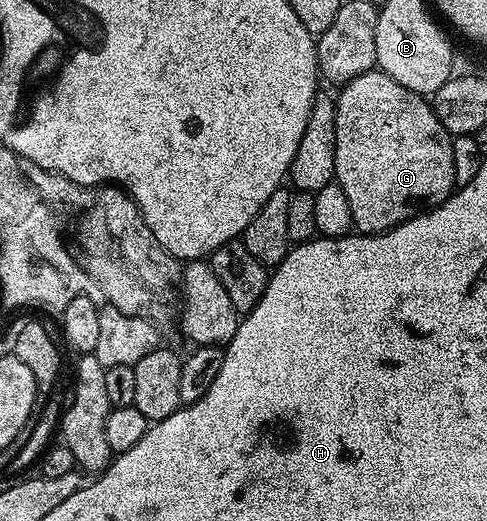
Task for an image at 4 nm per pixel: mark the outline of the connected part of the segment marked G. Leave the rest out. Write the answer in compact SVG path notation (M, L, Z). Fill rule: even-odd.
M377 69L348 81L336 95L336 165L334 178L348 196L354 231L363 235L380 235L404 221L431 211L454 194L456 184L452 169L452 136L440 125L431 100L412 89L404 89L400 81L392 81L388 73Z

